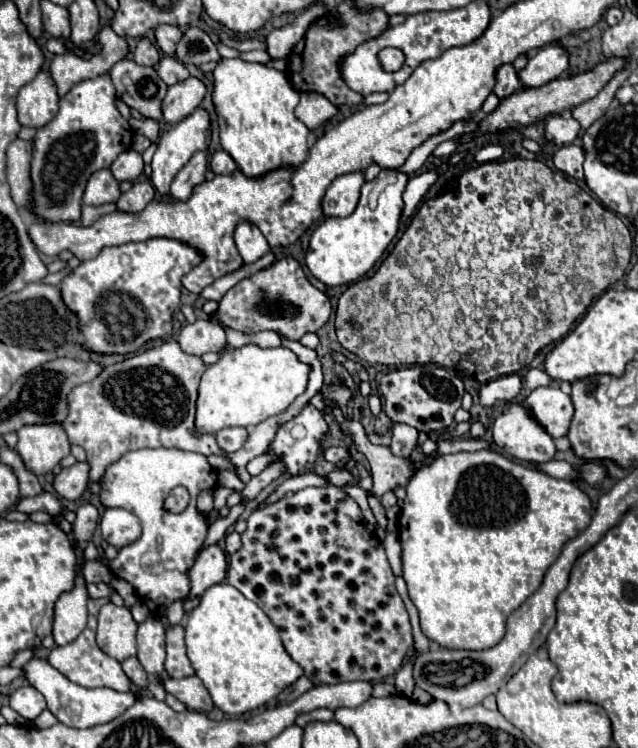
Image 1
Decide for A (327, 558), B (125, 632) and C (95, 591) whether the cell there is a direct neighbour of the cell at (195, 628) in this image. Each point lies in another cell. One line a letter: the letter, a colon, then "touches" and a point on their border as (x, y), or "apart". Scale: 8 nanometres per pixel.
A: touches (271, 622)
B: apart
C: apart

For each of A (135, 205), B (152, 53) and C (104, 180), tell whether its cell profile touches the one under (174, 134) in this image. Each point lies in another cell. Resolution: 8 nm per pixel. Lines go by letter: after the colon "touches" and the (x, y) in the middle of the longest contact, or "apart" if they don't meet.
A: touches (153, 187)
B: apart
C: apart

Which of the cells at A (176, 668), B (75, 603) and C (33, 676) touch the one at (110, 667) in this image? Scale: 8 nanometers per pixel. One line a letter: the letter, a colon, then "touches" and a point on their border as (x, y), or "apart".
A: apart
B: touches (82, 630)
C: touches (85, 686)

